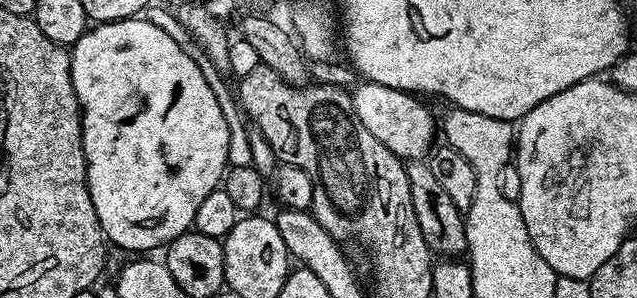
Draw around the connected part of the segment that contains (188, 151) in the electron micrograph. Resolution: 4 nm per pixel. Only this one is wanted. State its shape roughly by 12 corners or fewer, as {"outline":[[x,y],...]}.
{"outline":[[146,19],[71,46],[105,238],[156,249],[229,168],[206,75]]}

